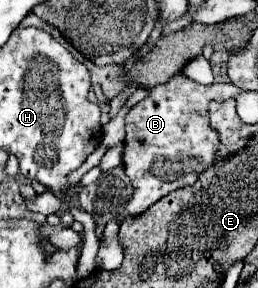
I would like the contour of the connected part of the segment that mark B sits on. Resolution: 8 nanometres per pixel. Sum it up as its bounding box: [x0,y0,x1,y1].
[123,75,237,217]

